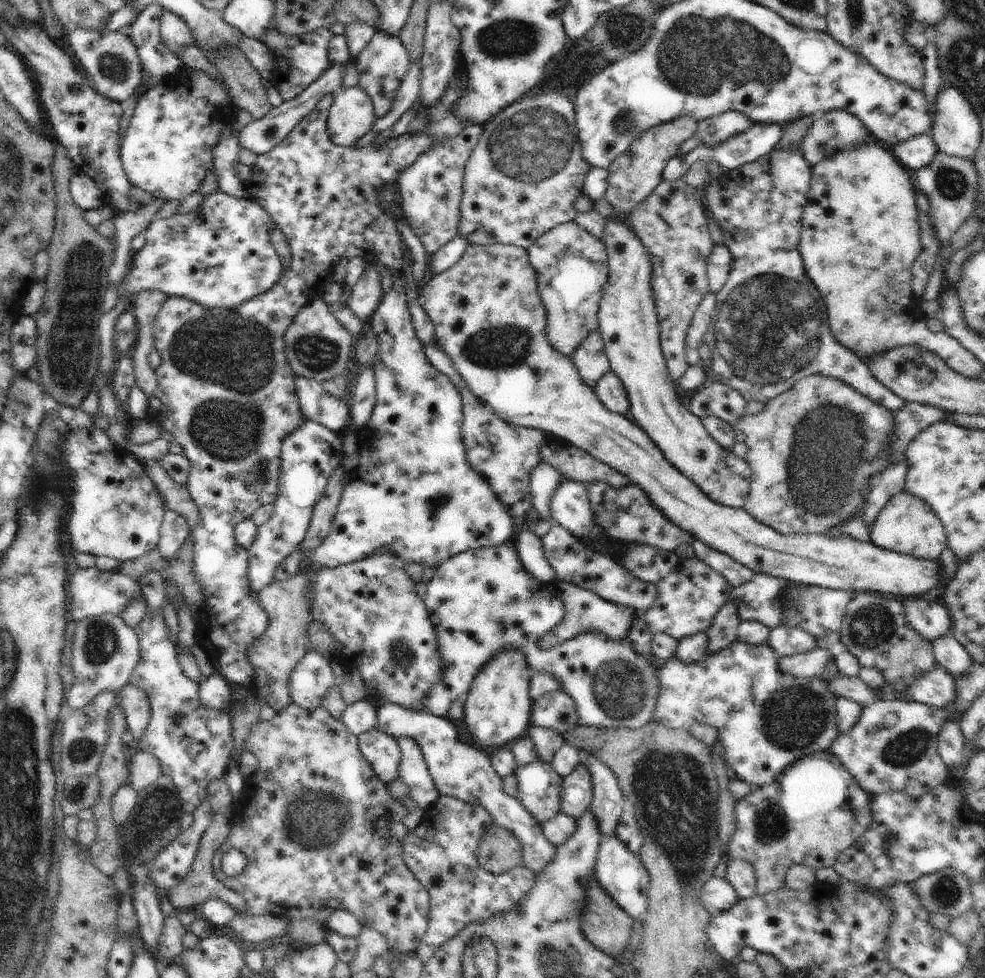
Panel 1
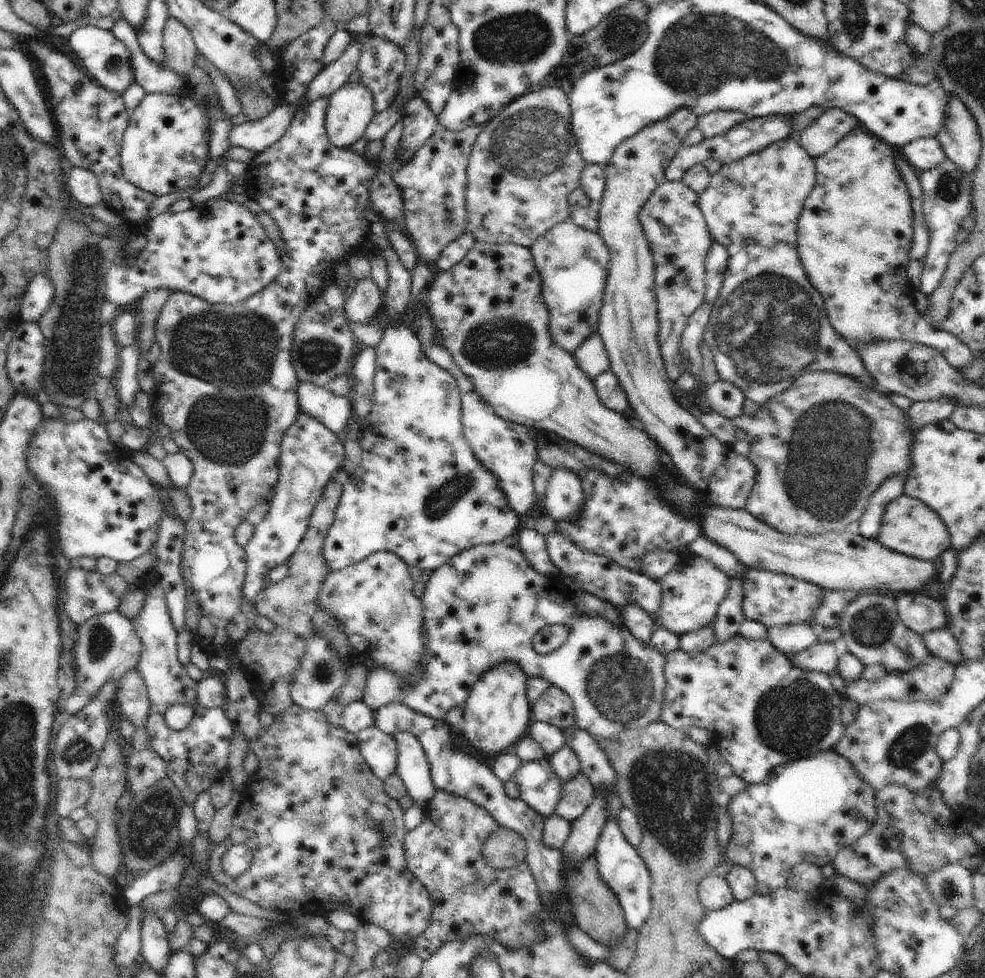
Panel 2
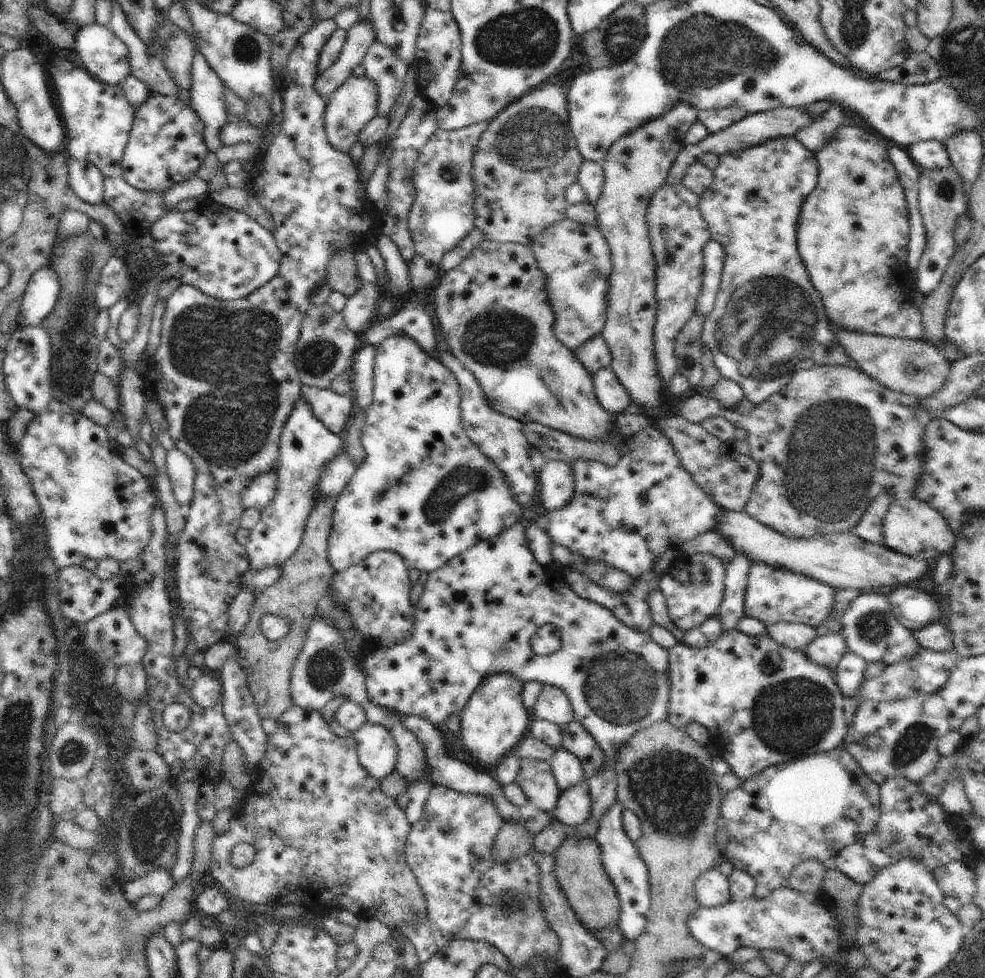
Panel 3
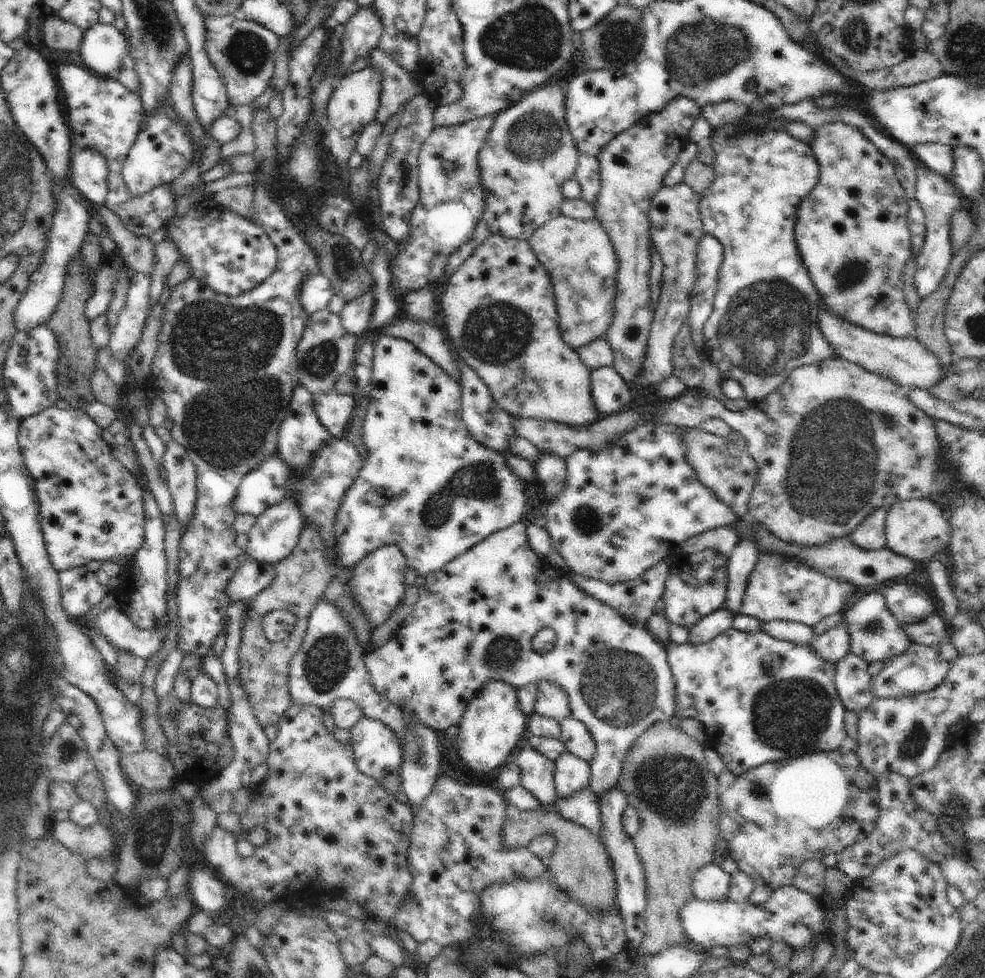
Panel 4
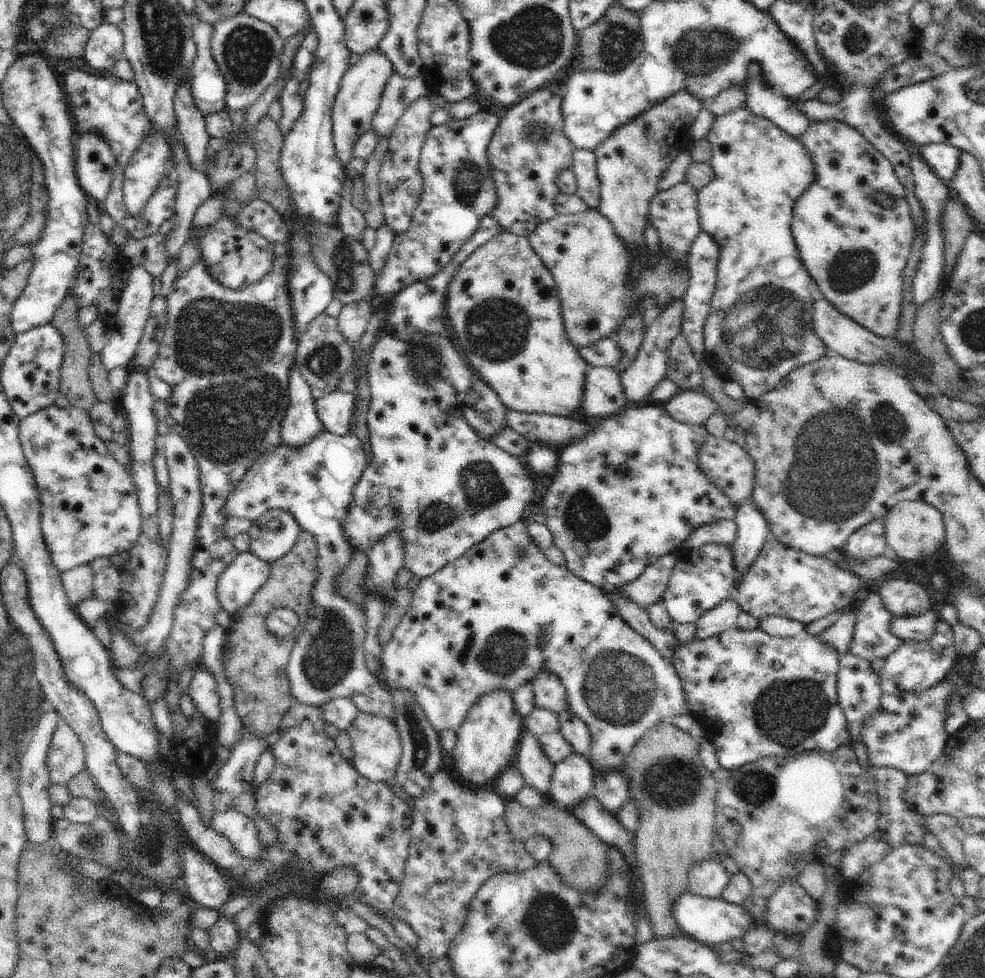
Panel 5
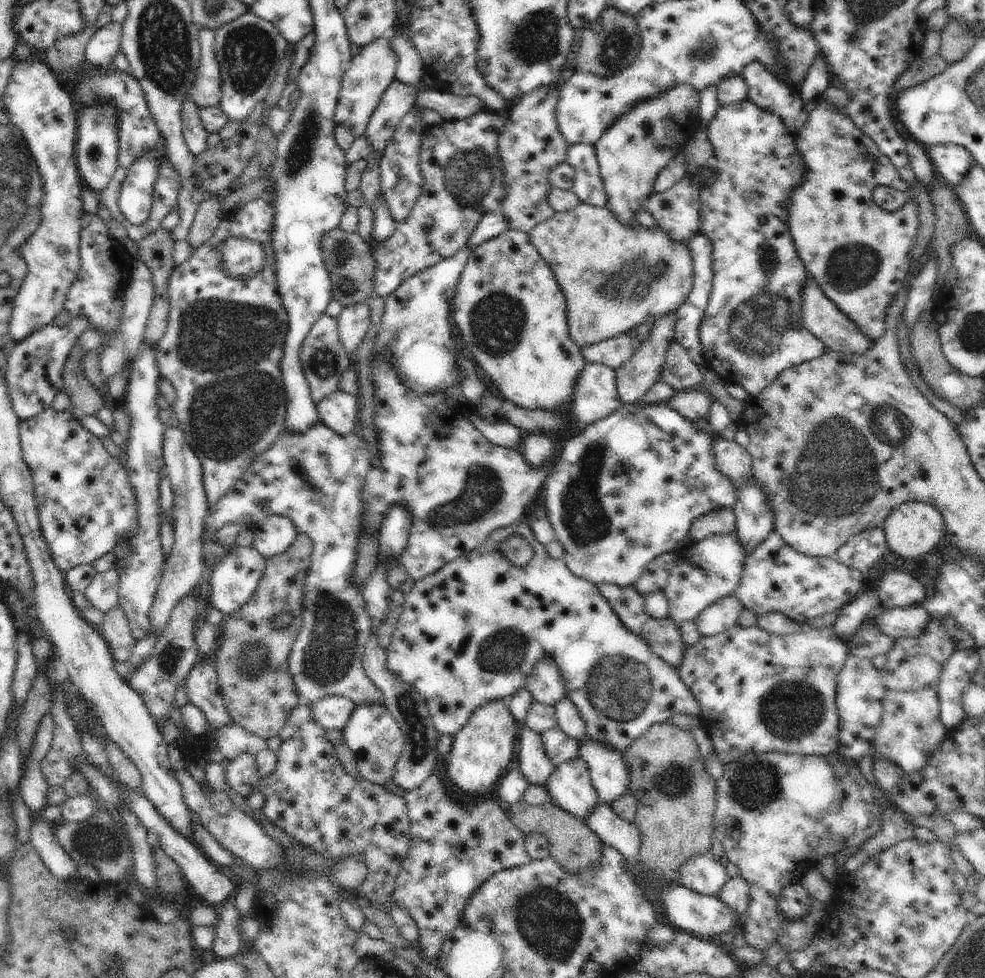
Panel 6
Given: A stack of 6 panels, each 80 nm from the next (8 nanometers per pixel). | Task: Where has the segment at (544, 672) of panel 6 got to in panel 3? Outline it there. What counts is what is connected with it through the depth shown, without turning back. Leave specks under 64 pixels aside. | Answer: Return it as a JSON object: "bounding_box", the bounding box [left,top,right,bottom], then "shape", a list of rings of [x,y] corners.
{"bounding_box":[530,685,573,728],"shape":[[[543,685],[542,692],[530,712],[532,718],[553,722],[561,728],[573,721],[570,699],[563,690],[552,685]]]}

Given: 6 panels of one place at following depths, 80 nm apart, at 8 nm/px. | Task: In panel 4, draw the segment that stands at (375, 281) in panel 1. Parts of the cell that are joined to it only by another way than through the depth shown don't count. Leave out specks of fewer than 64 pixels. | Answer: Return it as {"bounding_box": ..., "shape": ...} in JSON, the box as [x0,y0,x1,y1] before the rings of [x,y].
{"bounding_box":[340,289,375,338],"shape":[[[371,289],[344,305],[340,314],[341,323],[346,332],[360,338],[363,336],[372,318],[375,295],[375,289]]]}

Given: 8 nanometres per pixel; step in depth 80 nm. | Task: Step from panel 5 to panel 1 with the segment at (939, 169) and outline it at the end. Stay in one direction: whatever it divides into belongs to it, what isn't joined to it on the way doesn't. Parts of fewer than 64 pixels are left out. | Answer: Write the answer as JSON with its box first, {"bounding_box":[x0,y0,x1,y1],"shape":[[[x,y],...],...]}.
{"bounding_box":[892,133,937,173],"shape":[[[930,133],[907,138],[892,147],[892,154],[896,157],[896,160],[910,173],[930,164],[937,152]]]}

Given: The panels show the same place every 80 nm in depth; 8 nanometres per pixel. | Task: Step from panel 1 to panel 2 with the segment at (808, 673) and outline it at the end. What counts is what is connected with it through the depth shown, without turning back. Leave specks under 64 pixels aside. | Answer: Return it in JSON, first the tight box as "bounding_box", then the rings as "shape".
{"bounding_box":[791,642,839,675],"shape":[[[816,642],[806,650],[791,656],[791,663],[794,667],[805,671],[814,671],[829,675],[836,670],[839,659],[836,655],[836,650],[834,650],[833,643],[821,644]]]}

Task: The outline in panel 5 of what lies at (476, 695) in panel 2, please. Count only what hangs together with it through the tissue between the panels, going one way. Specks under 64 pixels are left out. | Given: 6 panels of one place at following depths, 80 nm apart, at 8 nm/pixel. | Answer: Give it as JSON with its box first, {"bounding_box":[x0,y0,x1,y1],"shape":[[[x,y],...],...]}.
{"bounding_box":[452,689,524,787],"shape":[[[496,689],[483,694],[472,705],[468,711],[465,721],[457,732],[457,741],[452,752],[454,752],[454,767],[458,770],[458,780],[469,787],[481,787],[494,780],[506,767],[513,762],[513,757],[517,754],[517,747],[524,732],[523,716],[516,712],[513,696],[511,692],[504,689]]]}

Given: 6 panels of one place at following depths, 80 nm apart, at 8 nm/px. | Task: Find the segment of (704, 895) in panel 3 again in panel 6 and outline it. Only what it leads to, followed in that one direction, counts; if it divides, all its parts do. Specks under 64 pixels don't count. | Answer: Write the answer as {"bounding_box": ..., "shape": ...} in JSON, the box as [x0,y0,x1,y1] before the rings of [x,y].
{"bounding_box":[681,854,728,897],"shape":[[[710,854],[690,857],[681,868],[681,884],[697,893],[716,897],[728,882],[724,861]]]}

